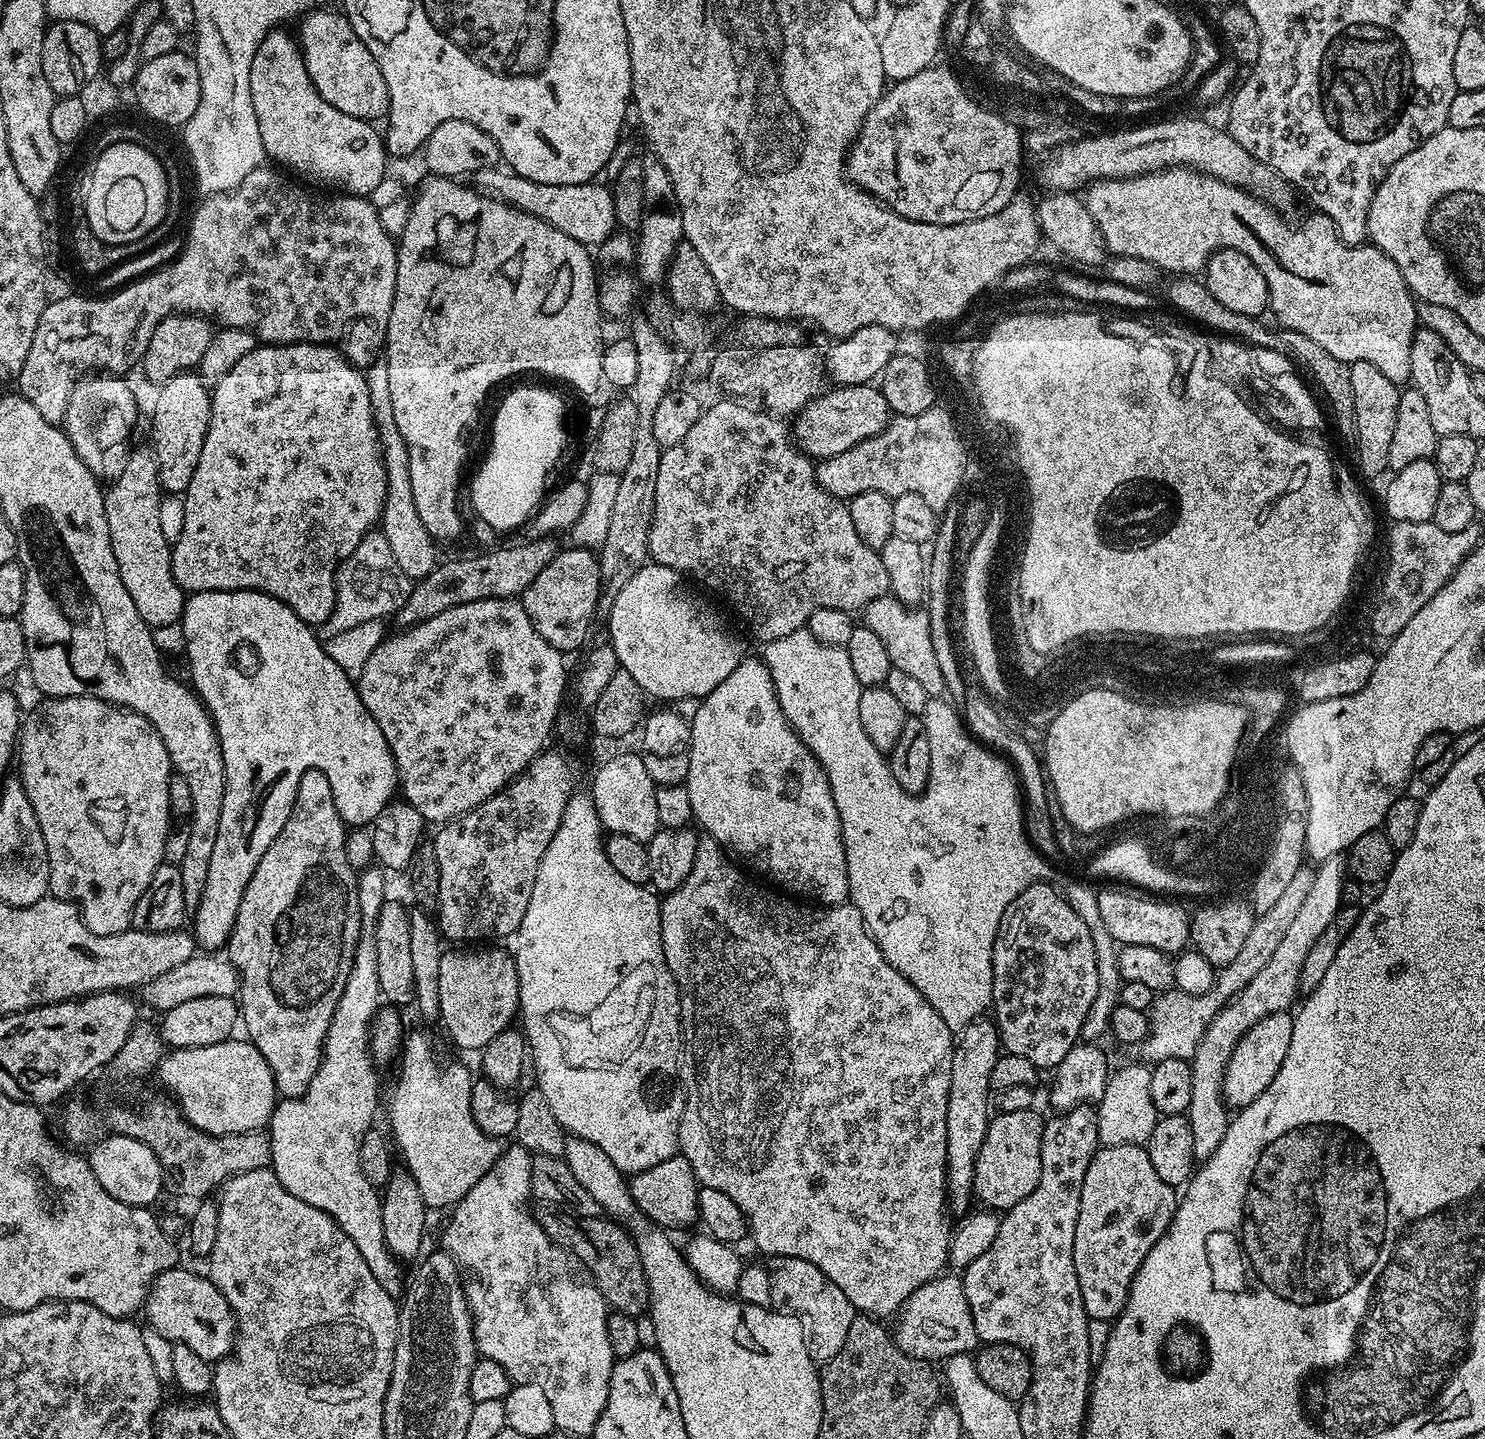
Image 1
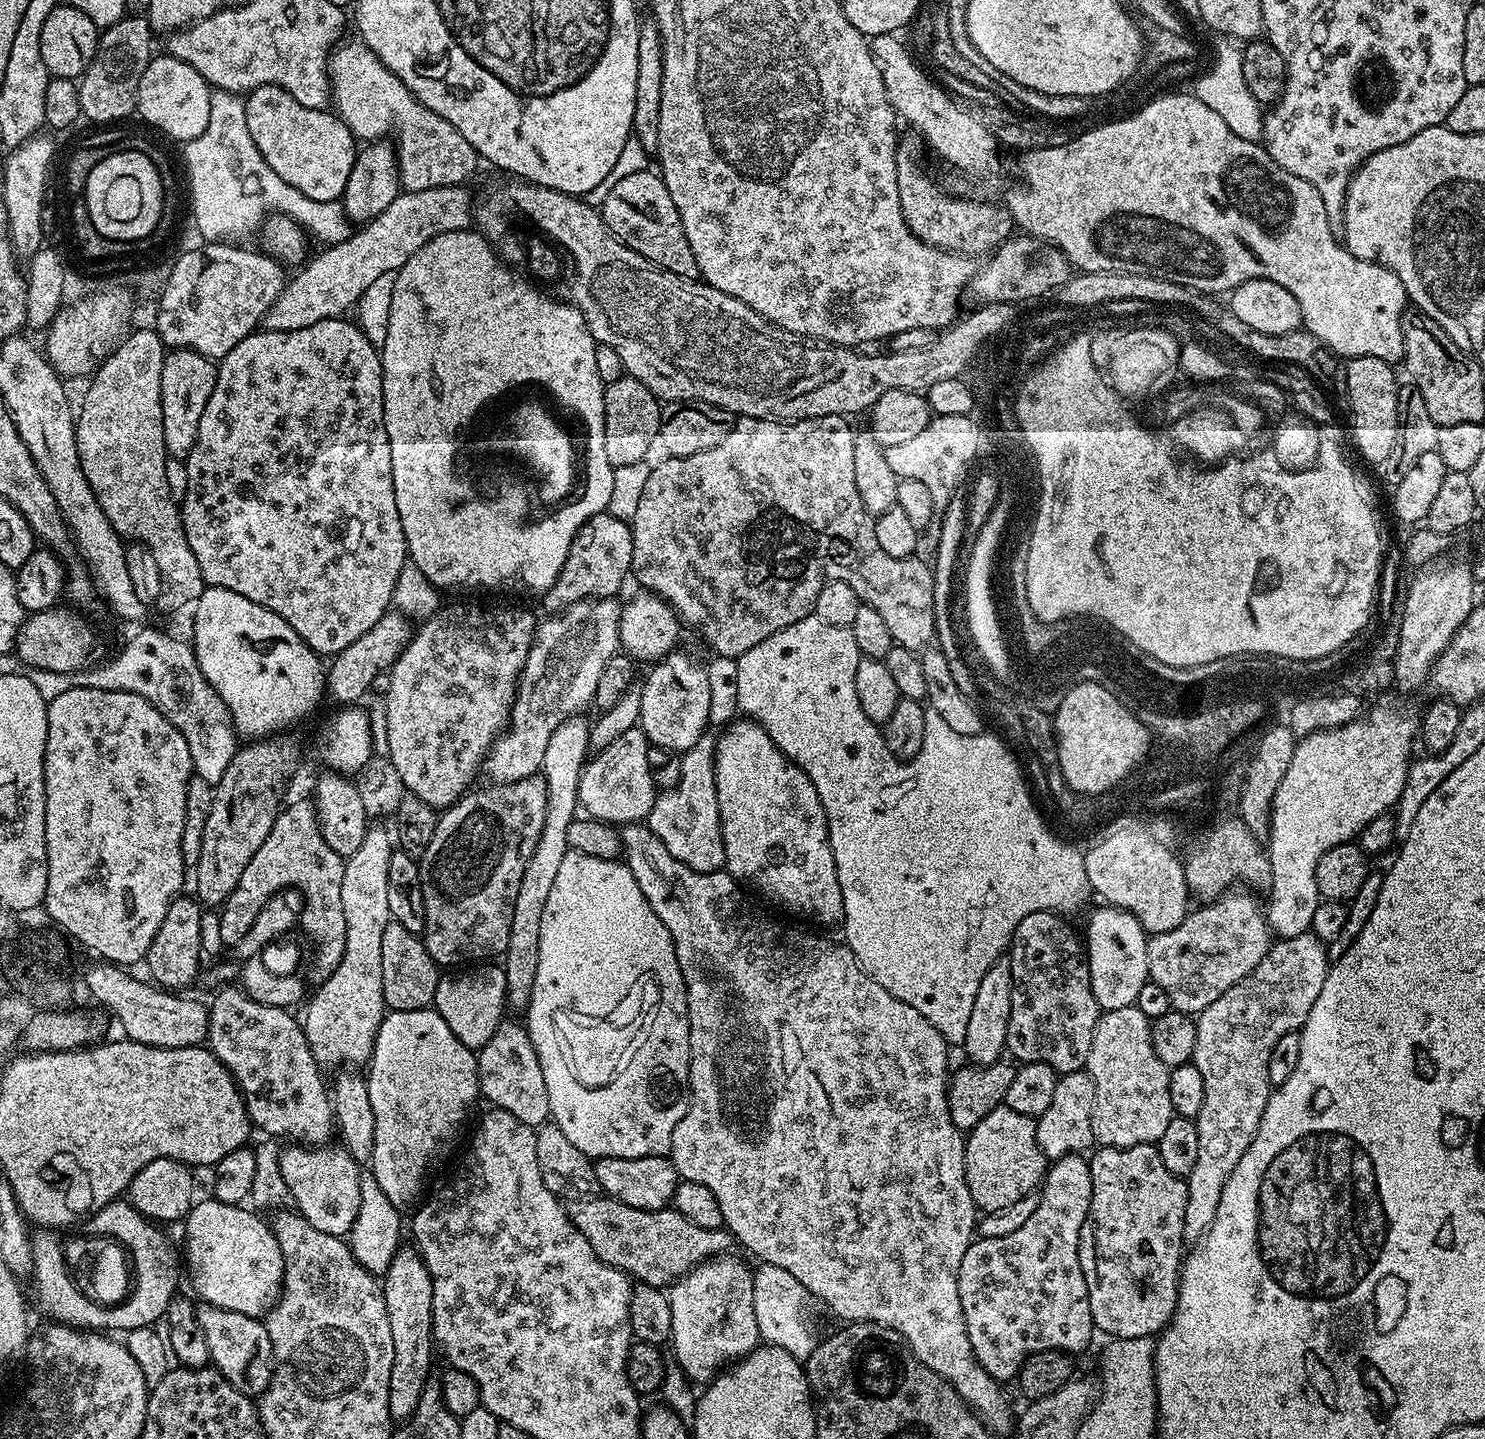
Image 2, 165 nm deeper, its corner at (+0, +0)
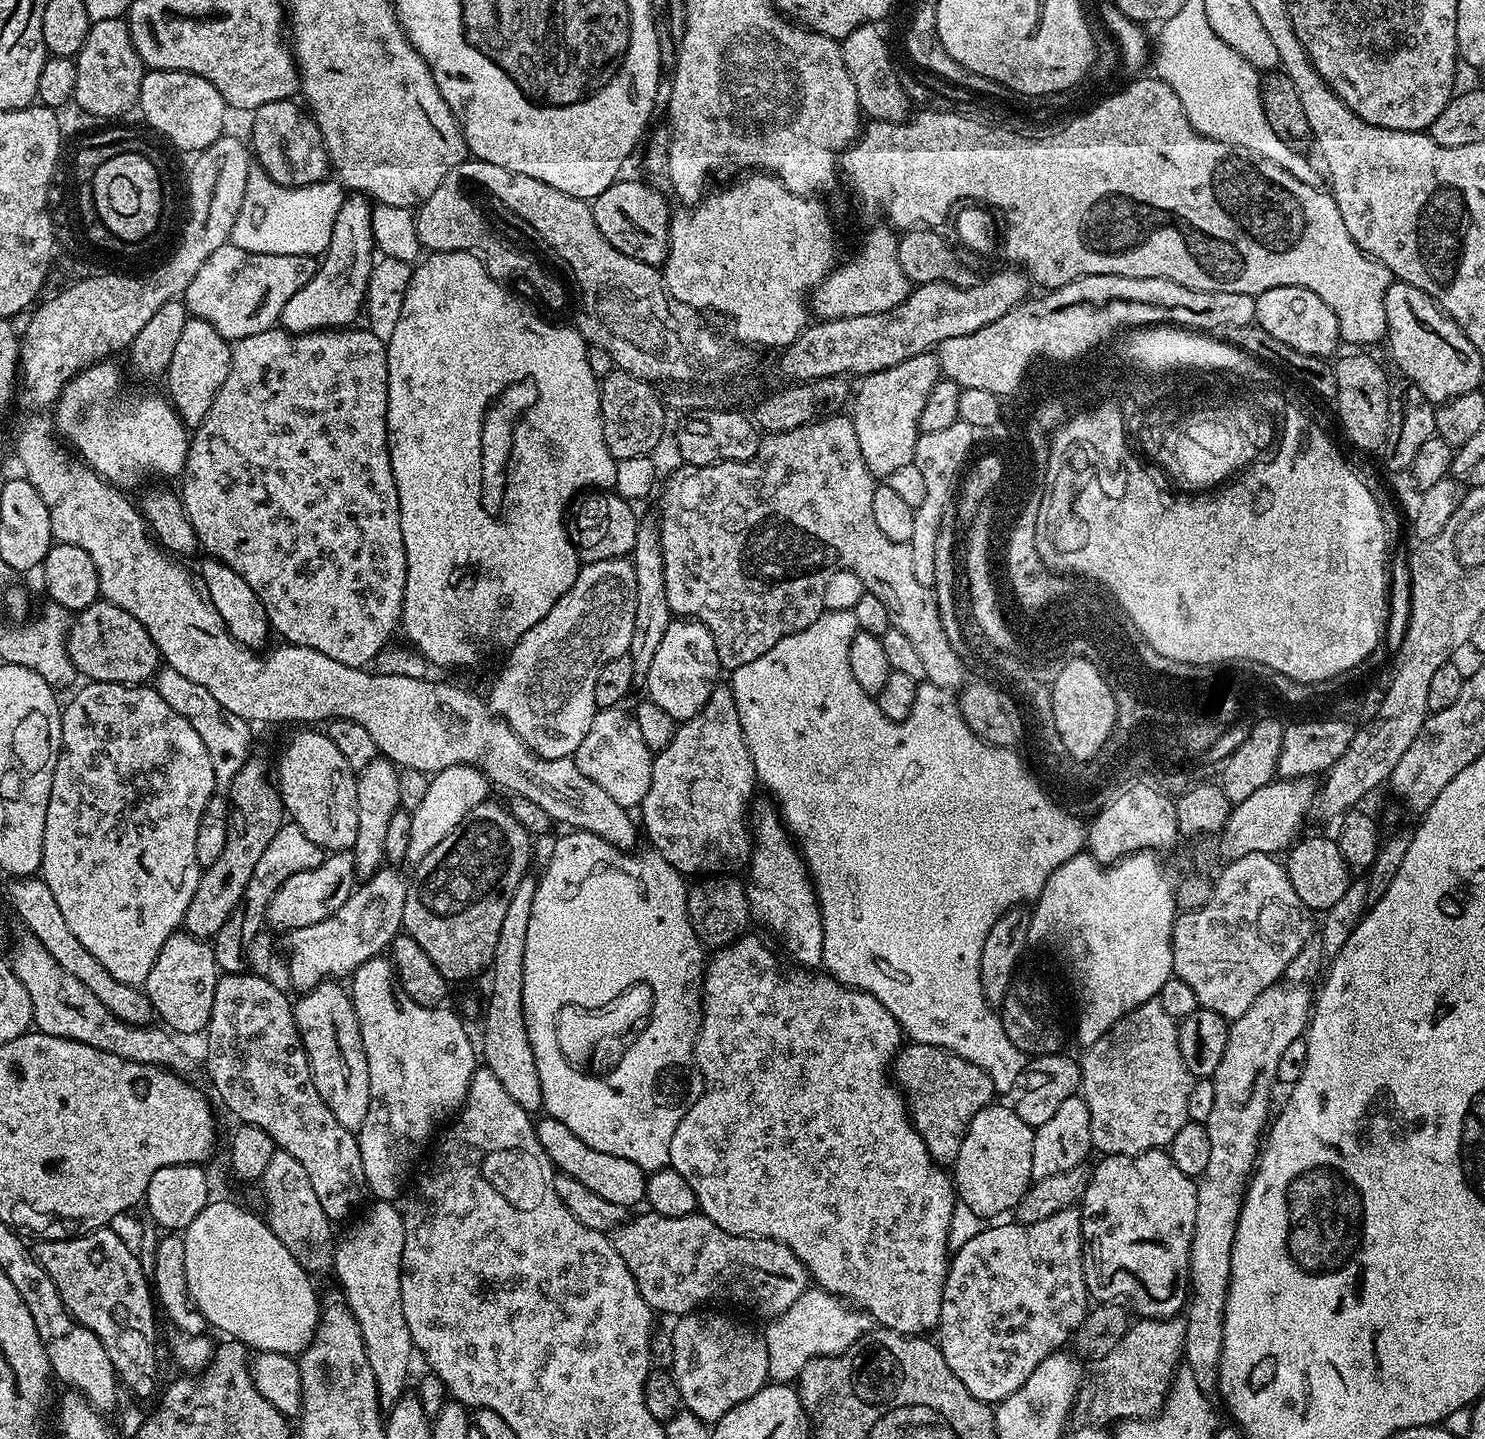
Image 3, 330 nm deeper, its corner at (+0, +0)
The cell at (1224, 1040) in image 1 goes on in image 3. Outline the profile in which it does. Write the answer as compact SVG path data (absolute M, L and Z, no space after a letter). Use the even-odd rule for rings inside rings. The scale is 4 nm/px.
M1277 982L1264 988L1258 998L1228 1026L1226 1050L1218 1070L1210 1077L1214 1086L1214 1106L1206 1122L1210 1134L1210 1162L1198 1178L1198 1210L1194 1234L1188 1250L1191 1299L1186 1304L1183 1361L1194 1370L1194 1382L1205 1394L1217 1391L1220 1355L1224 1337L1224 1300L1232 1276L1232 1243L1240 1217L1241 1196L1258 1158L1262 1133L1269 1123L1268 1099L1277 1083L1278 1058L1290 1042L1305 1035L1312 1019L1314 992L1308 984Z

